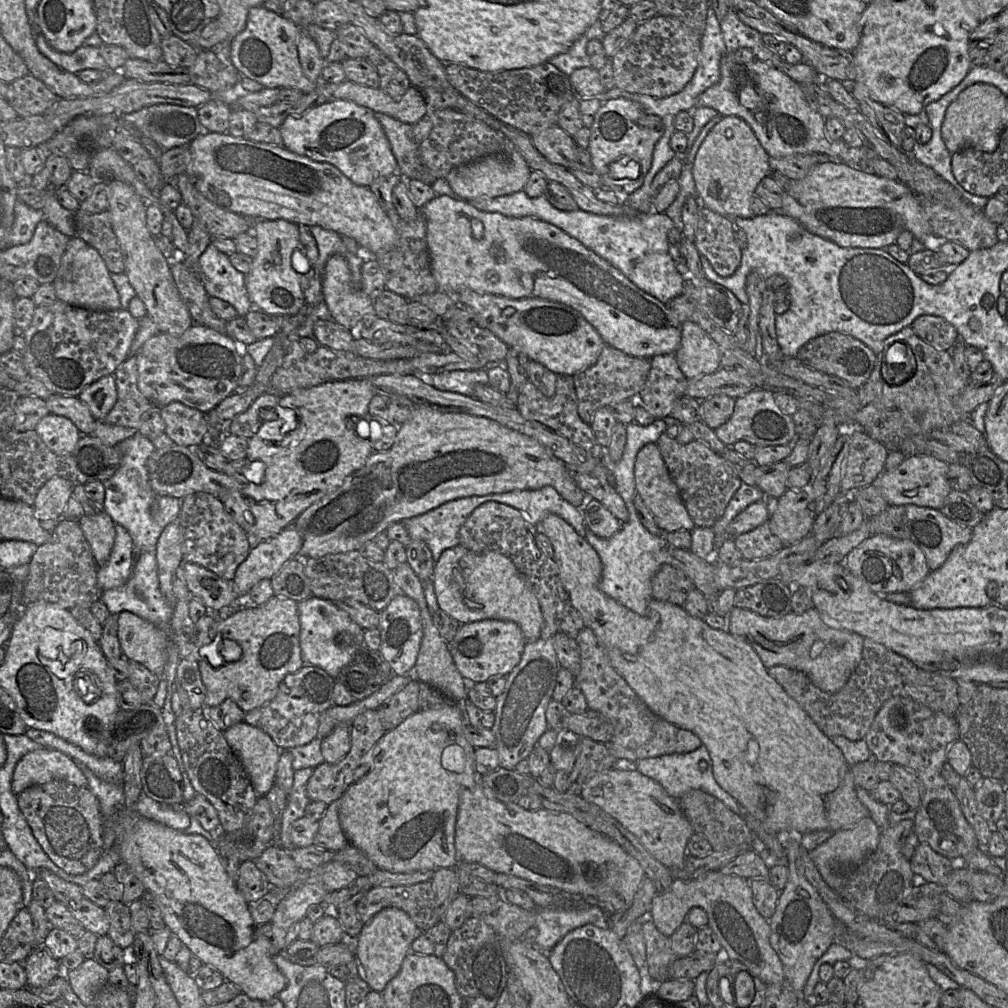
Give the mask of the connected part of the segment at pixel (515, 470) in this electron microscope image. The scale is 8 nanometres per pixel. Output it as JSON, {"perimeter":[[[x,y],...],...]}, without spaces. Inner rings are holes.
{"perimeter":[[[417,405],[411,417],[401,425],[398,425],[398,432],[393,445],[388,450],[373,451],[367,458],[362,467],[348,475],[343,484],[329,494],[323,496],[320,500],[313,503],[304,510],[293,522],[302,537],[302,547],[296,558],[306,560],[308,558],[320,558],[327,554],[343,553],[359,548],[367,541],[372,541],[380,532],[385,531],[391,524],[402,522],[403,520],[421,515],[429,510],[432,510],[448,501],[469,497],[469,496],[484,496],[488,494],[498,494],[510,492],[513,490],[535,490],[544,486],[551,486],[571,505],[576,508],[582,508],[588,500],[587,495],[576,484],[573,473],[568,469],[566,464],[555,457],[547,448],[545,448],[536,439],[520,433],[516,430],[508,428],[495,420],[470,415],[460,412],[442,412],[425,405]]]}

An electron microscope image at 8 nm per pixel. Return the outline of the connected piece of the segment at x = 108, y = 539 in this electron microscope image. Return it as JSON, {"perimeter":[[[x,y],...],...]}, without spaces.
{"perimeter":[[[101,511],[94,515],[83,515],[78,523],[87,539],[94,559],[99,567],[103,566],[112,552],[116,530],[112,518]]]}

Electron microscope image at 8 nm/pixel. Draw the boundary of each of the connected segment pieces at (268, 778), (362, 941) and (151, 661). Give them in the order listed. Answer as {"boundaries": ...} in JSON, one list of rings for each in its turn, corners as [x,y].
{"boundaries":[[[[245,721],[231,726],[224,736],[238,756],[257,796],[266,795],[275,784],[282,750],[267,733]]],[[[394,907],[379,911],[373,918],[363,924],[359,936],[354,941],[354,953],[365,970],[365,981],[370,989],[381,993],[400,971],[403,960],[411,952],[411,944],[421,931],[409,915]]],[[[123,611],[118,615],[118,639],[122,656],[162,676],[167,661],[167,635],[152,622]]]]}

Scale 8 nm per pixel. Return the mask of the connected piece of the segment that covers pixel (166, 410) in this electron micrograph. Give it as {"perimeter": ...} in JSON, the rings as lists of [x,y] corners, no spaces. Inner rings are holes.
{"perimeter":[[[176,401],[162,407],[161,415],[166,424],[165,433],[177,445],[197,448],[203,441],[209,438],[207,413]]]}

